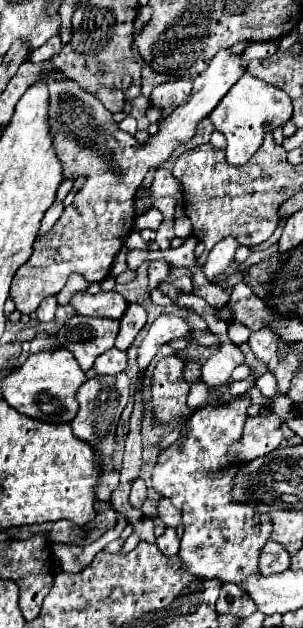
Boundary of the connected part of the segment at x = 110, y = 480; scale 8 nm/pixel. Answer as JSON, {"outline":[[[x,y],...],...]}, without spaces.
{"outline":[[[125,372],[115,376],[95,376],[87,380],[81,386],[81,390],[77,390],[77,400],[79,400],[79,412],[77,412],[77,418],[71,422],[71,428],[79,440],[85,440],[89,446],[93,446],[93,450],[97,450],[97,456],[101,462],[101,480],[97,482],[95,494],[97,494],[97,500],[109,501],[112,492],[119,485],[119,474],[113,473],[115,472],[115,466],[113,466],[115,428],[129,400],[129,378]]]}

